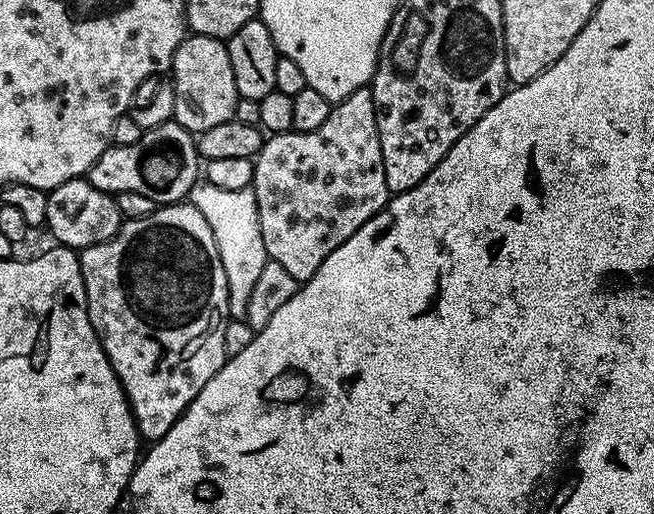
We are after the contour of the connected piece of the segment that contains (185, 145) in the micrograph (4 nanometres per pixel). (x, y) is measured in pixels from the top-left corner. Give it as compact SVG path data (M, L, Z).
M161 122L156 127L145 130L142 138L138 138L138 142L130 146L109 146L87 172L86 179L103 192L146 194L146 198L163 206L181 203L190 189L198 183L201 172L202 157L196 150L193 133L187 132L175 122Z

